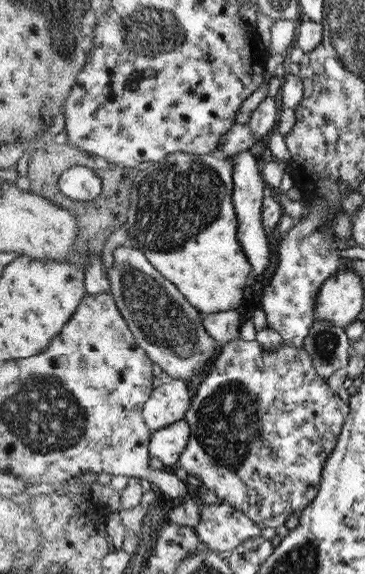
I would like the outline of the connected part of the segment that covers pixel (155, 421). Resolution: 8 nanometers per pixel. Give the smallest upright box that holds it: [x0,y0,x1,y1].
[148,378,195,432]

